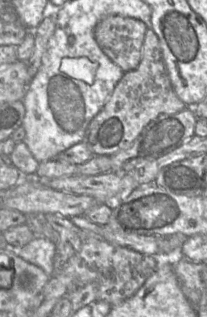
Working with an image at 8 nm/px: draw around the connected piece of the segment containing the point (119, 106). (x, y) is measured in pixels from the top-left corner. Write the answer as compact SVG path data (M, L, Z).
M148 28L142 46L142 57L138 67L124 73L116 84L110 98L101 111L91 120L84 142L94 156L111 156L131 146L143 128L160 115L171 115L183 111L186 104L176 95L166 69L159 39Z

